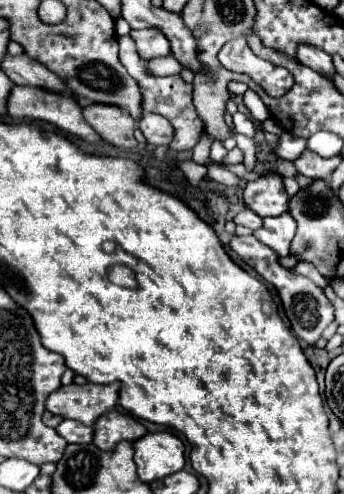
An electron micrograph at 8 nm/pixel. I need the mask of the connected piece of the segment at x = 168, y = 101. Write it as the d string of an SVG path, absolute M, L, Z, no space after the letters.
M130 35L119 36L119 48L121 48L119 50L119 60L129 70L129 74L133 78L137 78L139 86L145 90L145 94L143 94L143 98L145 98L145 102L143 102L145 112L161 114L161 116L165 116L173 124L175 138L169 144L169 148L173 148L173 150L191 150L195 146L197 138L203 132L203 124L197 118L197 112L195 112L195 106L193 106L193 100L191 100L193 86L185 84L181 80L181 76L155 76L155 74L149 74L149 64L135 50L135 42L133 42Z

